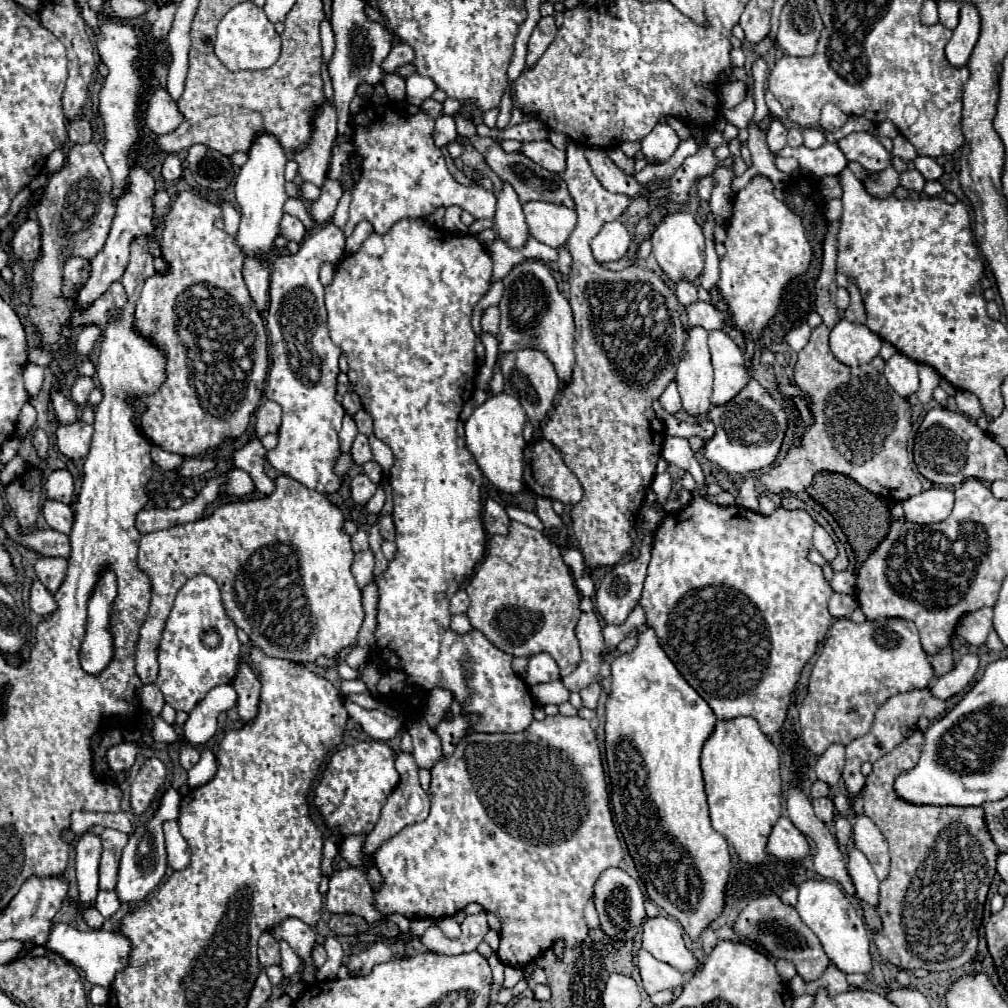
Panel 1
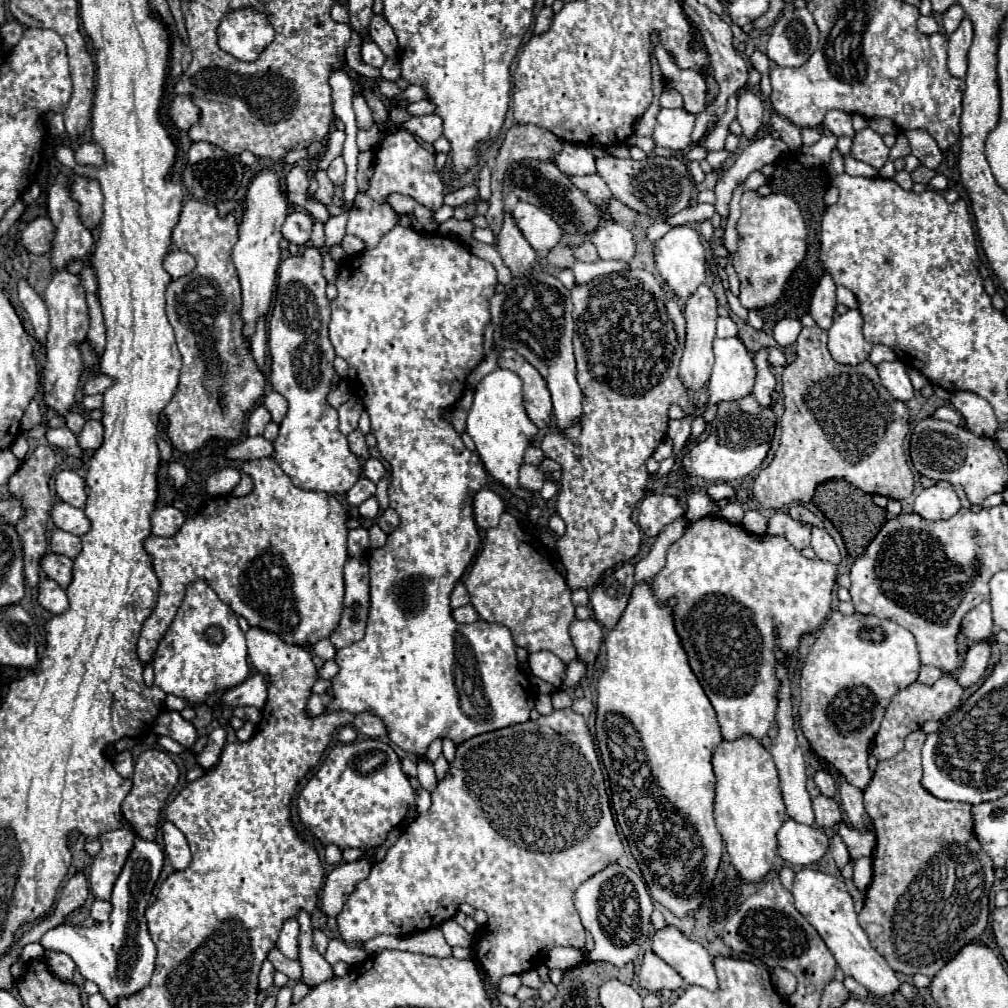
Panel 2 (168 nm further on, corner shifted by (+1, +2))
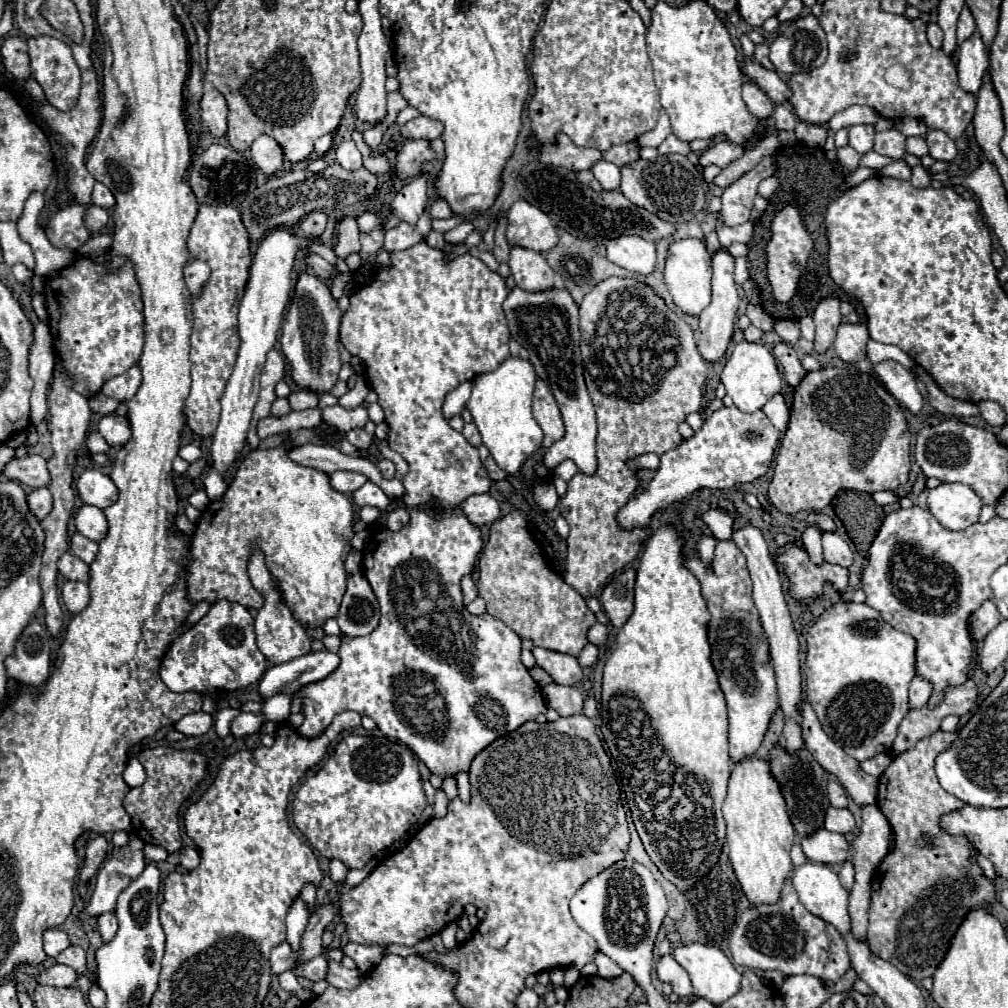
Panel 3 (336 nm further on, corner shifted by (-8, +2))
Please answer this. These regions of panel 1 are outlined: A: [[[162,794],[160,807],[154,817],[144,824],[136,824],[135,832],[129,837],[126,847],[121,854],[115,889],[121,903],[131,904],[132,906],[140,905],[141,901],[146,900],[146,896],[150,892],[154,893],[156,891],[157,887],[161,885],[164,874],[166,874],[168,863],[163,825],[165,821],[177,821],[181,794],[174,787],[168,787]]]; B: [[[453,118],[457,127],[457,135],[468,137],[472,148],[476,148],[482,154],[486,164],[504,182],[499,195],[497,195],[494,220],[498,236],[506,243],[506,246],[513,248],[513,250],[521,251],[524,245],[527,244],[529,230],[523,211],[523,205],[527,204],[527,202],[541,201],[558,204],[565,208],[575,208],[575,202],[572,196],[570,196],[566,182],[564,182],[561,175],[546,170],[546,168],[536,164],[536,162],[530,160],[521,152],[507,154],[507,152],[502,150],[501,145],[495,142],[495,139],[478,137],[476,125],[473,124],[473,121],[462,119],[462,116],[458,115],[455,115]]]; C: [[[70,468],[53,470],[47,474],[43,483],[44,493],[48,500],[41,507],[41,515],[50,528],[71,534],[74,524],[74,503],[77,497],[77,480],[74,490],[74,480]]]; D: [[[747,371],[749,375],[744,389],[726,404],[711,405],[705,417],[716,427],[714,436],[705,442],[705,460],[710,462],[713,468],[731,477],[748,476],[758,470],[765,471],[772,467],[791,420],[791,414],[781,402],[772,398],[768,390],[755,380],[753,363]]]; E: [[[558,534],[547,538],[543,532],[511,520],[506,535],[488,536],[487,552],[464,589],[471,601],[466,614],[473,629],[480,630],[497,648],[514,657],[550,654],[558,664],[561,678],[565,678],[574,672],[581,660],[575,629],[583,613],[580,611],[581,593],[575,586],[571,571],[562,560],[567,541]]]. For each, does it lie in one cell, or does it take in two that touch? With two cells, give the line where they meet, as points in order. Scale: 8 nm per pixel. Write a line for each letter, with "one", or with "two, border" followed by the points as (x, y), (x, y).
A: one
B: two, border (504, 183), (506, 182), (513, 189), (523, 204)
C: two, border (48, 499), (56, 499), (73, 506)
D: one
E: one

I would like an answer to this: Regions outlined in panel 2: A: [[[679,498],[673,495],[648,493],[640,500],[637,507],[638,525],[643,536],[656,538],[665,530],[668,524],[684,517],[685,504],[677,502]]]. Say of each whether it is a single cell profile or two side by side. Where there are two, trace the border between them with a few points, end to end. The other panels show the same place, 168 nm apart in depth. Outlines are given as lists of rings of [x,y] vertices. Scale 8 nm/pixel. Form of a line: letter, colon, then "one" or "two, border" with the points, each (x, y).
A: one

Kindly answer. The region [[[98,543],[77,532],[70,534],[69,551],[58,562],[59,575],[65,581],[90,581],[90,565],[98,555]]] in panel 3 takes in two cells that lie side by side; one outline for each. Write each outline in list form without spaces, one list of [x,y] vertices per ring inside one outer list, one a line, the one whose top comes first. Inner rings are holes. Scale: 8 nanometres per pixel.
[[[77,532],[70,534],[69,551],[74,553],[75,556],[84,560],[84,562],[91,564],[98,555],[98,543],[82,536]]]
[[[66,551],[58,562],[59,575],[65,581],[90,581],[90,565],[75,556],[71,551]]]

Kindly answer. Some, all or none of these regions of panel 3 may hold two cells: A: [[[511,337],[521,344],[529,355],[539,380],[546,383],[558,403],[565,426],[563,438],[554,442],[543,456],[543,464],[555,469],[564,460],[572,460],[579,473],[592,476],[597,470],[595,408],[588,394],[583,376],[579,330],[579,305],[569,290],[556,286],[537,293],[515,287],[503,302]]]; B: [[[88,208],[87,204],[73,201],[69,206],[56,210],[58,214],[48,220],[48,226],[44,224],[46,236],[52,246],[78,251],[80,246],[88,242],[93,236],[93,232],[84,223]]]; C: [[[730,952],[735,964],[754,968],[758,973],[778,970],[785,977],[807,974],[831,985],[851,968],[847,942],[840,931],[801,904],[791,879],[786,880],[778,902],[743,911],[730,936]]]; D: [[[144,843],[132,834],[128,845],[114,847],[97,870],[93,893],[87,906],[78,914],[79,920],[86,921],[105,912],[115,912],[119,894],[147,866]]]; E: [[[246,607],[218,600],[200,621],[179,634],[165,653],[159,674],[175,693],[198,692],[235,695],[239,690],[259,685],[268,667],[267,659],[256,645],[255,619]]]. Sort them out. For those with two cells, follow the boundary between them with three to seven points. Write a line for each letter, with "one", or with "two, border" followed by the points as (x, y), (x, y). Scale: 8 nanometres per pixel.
A: one
B: one
C: one
D: one
E: one

